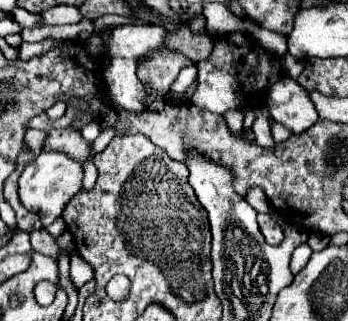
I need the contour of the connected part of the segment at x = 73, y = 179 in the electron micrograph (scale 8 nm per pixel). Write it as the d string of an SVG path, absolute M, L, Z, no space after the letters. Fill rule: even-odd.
M46 150L42 154L38 154L22 172L18 186L20 186L20 200L22 204L40 214L42 224L48 228L62 214L64 206L70 202L70 198L80 192L82 188L82 178L84 178L84 164L76 162L74 158L70 158L64 152L54 152L54 150Z

